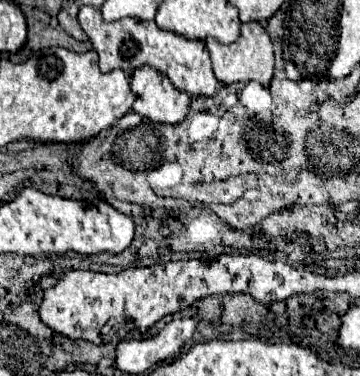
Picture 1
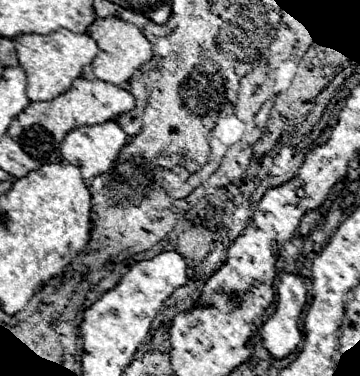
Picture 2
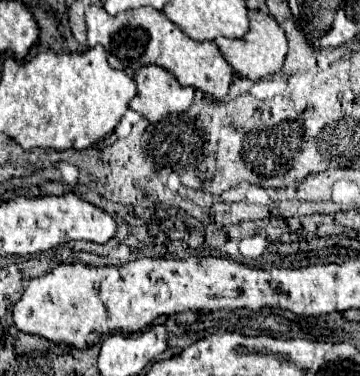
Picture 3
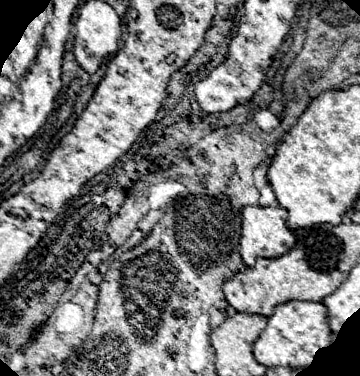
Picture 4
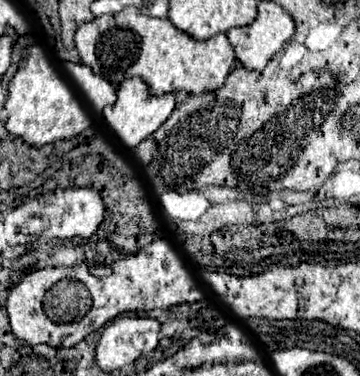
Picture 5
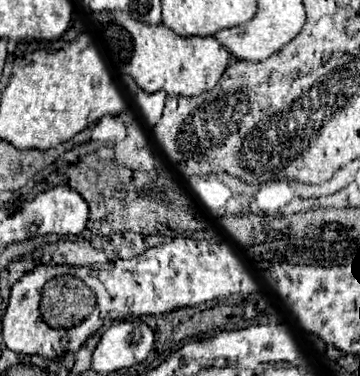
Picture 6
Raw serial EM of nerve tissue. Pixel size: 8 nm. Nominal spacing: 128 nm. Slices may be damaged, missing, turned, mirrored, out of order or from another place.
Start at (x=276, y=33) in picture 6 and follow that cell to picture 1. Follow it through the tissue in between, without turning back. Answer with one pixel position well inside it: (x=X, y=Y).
(x=251, y=58)

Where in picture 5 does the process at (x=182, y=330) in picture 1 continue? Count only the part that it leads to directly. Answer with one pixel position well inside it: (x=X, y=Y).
(x=129, y=338)

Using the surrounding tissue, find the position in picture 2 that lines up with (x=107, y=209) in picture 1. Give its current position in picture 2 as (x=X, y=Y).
(x=152, y=259)

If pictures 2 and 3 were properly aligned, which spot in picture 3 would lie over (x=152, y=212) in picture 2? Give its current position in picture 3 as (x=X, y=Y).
(x=144, y=181)

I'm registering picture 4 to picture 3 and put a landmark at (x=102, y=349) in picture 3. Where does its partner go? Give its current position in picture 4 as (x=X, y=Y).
(x=112, y=23)

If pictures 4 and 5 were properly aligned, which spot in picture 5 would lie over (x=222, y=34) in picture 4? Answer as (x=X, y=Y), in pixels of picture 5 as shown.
(x=44, y=253)

